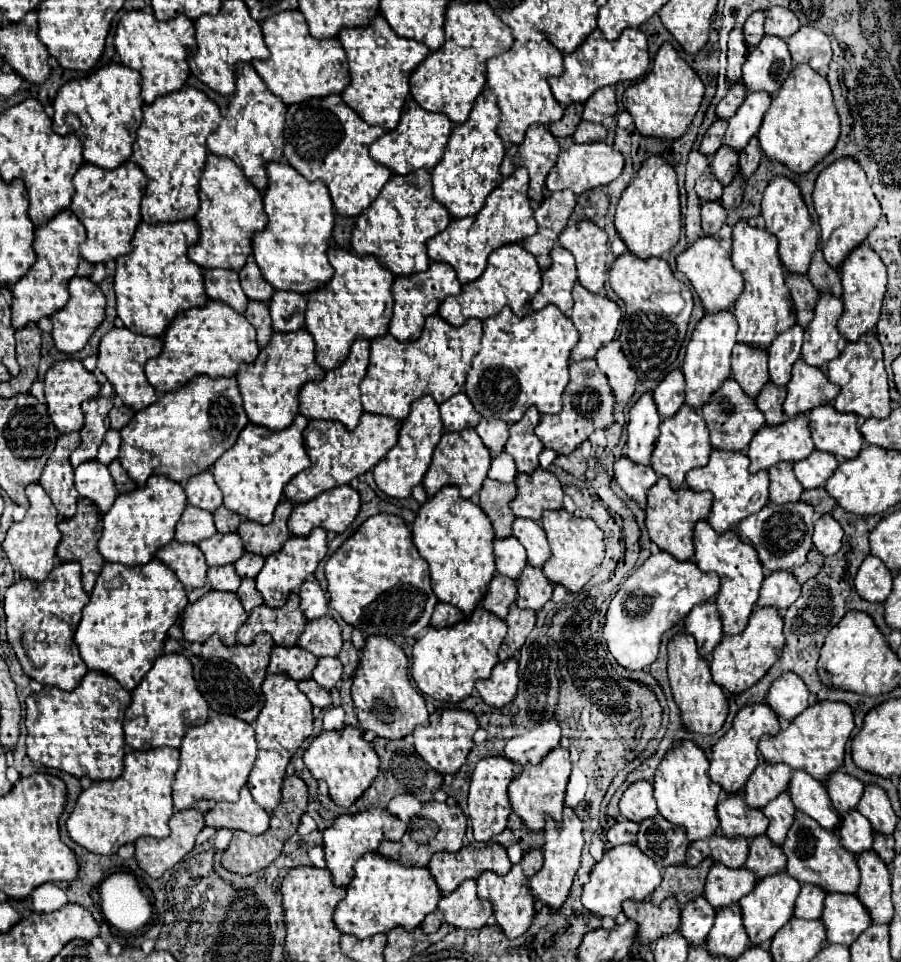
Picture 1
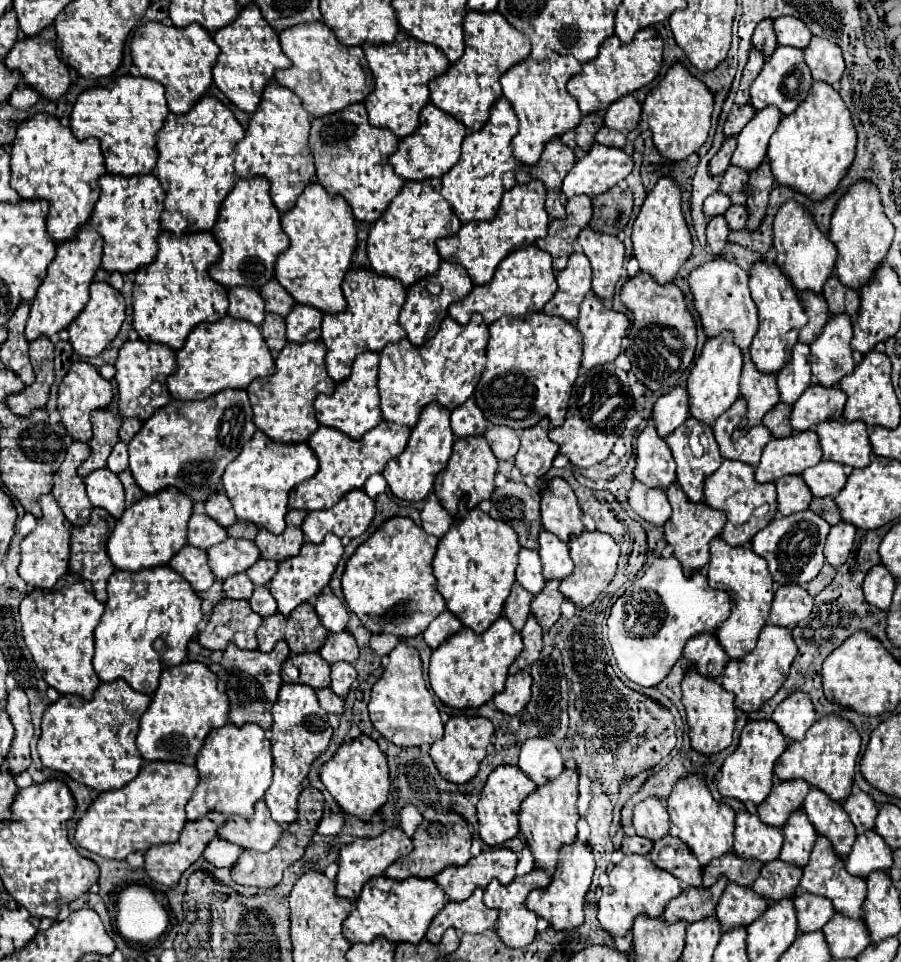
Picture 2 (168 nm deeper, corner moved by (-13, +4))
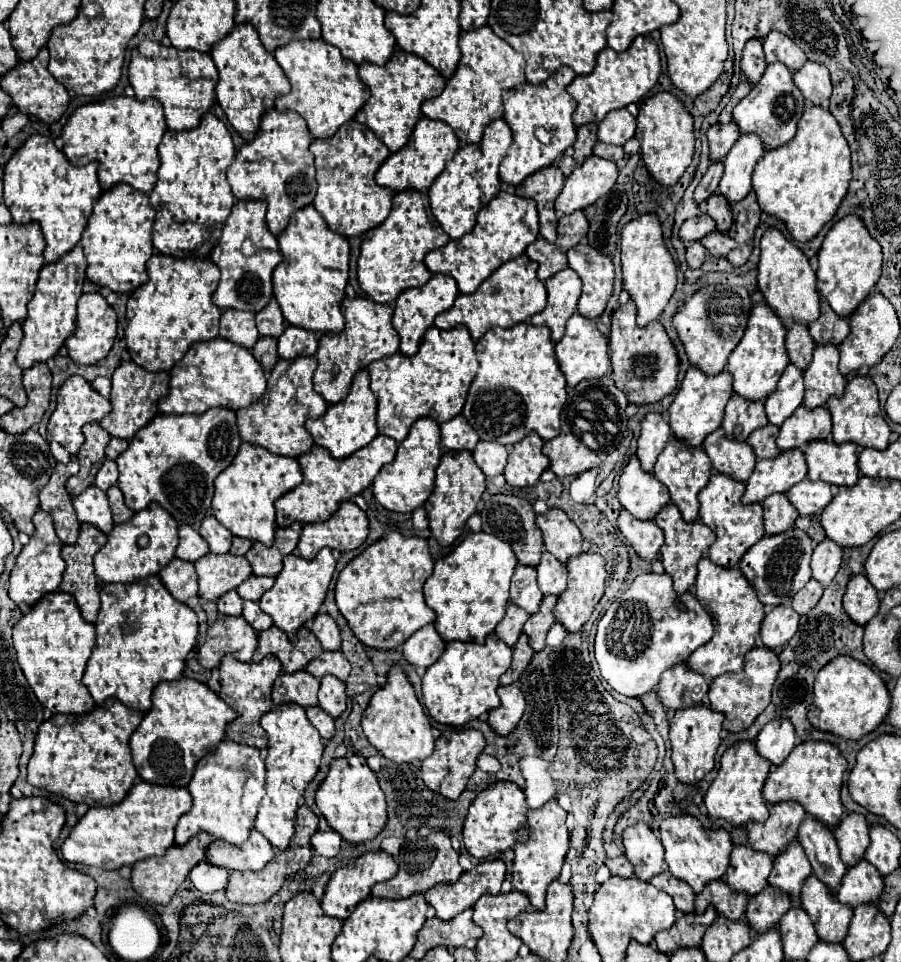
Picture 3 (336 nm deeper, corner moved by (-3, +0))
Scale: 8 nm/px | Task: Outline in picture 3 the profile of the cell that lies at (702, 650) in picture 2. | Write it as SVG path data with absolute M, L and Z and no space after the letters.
M684 662L666 670L656 686L656 696L662 702L664 710L670 714L702 704L706 694L708 680L704 680L704 676L698 676L698 672L690 672Z

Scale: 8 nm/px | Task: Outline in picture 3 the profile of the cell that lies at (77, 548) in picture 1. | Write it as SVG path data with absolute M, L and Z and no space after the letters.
M82 524L80 526L80 536L78 542L74 546L62 546L62 558L66 562L66 570L64 570L64 578L60 584L60 590L66 594L72 594L76 598L76 604L84 616L86 622L94 624L98 610L100 610L100 590L102 590L102 580L98 580L98 576L94 576L94 566L92 566L92 558L94 554L106 544L106 536L102 532L98 532L94 526L90 524Z

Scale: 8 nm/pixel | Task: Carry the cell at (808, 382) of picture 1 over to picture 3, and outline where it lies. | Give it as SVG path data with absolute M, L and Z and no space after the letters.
M804 406L790 416L780 426L780 434L776 438L776 444L782 452L794 450L794 448L804 448L812 440L828 440L832 432L832 420L826 408L814 408L806 410Z

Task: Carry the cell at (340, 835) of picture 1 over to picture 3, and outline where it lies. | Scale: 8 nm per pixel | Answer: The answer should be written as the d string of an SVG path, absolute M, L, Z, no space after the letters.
M378 850L378 852L368 852L368 854L360 856L360 858L356 860L356 864L354 864L352 870L348 870L346 866L340 868L340 870L336 870L336 872L332 874L332 878L330 878L328 886L326 886L324 898L322 898L322 902L320 902L324 914L326 914L326 916L334 916L334 918L338 918L338 920L346 920L346 918L354 912L356 904L360 904L360 902L370 894L370 888L372 888L376 882L386 882L386 880L394 878L396 870L398 870L398 866L396 866L394 858L392 858L390 854L386 854L386 852L382 852L382 850Z

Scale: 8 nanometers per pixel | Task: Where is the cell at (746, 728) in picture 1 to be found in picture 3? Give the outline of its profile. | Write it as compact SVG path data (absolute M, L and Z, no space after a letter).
M752 742L732 744L720 758L720 770L704 794L704 804L712 820L722 818L732 826L744 826L748 822L766 822L768 806L762 804L762 786L768 778L770 764L758 756Z

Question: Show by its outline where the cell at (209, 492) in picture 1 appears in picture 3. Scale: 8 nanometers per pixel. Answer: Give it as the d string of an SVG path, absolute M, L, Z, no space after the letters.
M206 516L206 520L202 520L202 526L198 532L208 542L212 554L228 554L228 550L232 546L232 532L226 530L222 524L218 524L218 520L214 520L214 516Z

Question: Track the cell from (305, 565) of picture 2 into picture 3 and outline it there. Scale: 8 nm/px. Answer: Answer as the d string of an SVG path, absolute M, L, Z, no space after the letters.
M324 548L314 560L302 560L296 554L286 556L284 568L276 576L276 582L274 582L272 590L266 592L262 596L262 600L258 602L262 612L272 616L274 626L278 626L282 632L286 632L290 640L296 640L296 632L306 622L310 622L310 620L314 620L318 616L320 606L322 606L322 602L326 598L326 590L328 590L328 584L332 580L334 568L336 568L336 560L334 560L330 548Z

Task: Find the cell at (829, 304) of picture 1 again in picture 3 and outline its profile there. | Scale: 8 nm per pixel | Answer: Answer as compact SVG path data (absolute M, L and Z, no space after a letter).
M816 346L814 360L804 372L804 406L818 408L824 406L830 396L842 396L846 378L838 372L838 348L836 346Z

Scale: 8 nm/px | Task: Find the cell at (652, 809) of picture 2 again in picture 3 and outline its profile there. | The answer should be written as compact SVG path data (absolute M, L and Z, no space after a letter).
M634 824L624 830L624 856L634 866L634 876L650 882L650 878L666 870L664 848L658 836L646 824Z

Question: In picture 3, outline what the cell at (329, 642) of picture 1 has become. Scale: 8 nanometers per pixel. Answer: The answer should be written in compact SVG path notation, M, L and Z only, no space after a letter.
M322 652L316 660L312 660L306 666L306 672L312 674L312 676L316 676L316 678L332 674L338 680L346 682L346 678L350 674L350 662L340 652Z

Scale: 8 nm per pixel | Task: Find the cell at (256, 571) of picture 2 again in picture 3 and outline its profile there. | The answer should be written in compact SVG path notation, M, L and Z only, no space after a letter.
M252 576L250 580L242 582L236 592L240 594L242 600L254 600L254 602L258 602L262 598L262 594L272 588L272 584L274 584L274 578L266 578L266 576L258 578L258 576Z

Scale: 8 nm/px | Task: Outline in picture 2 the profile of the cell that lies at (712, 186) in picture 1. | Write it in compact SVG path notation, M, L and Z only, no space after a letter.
M714 192L714 194L710 194L706 200L704 200L704 214L708 216L708 218L712 218L712 216L718 216L718 214L724 214L728 208L730 208L730 196L728 194L724 194L724 192Z

